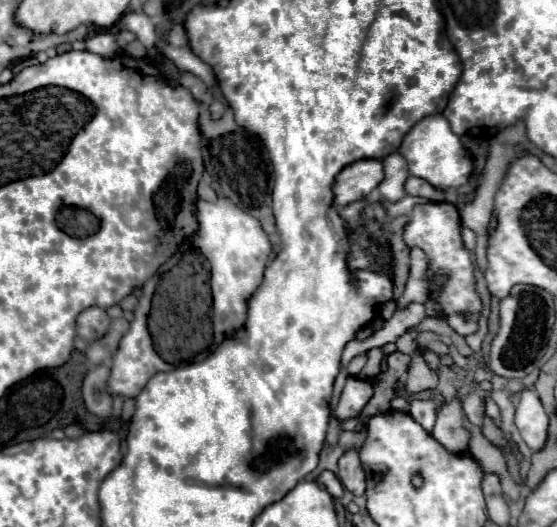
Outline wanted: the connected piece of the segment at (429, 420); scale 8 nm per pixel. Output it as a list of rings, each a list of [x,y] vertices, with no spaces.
[[[428,398],[428,400],[412,400],[410,402],[410,416],[416,422],[420,422],[426,430],[432,430],[434,428],[438,410],[440,410],[440,402],[434,400],[434,398]]]

